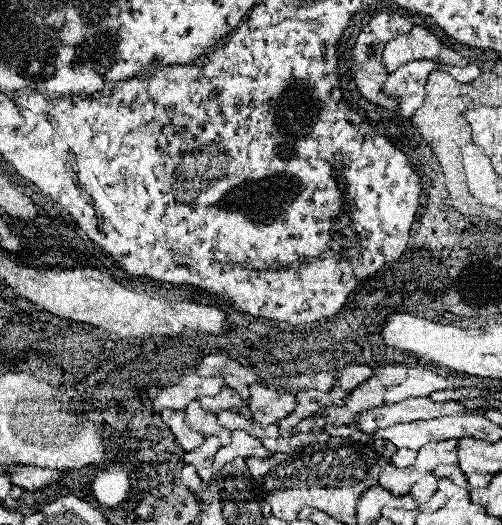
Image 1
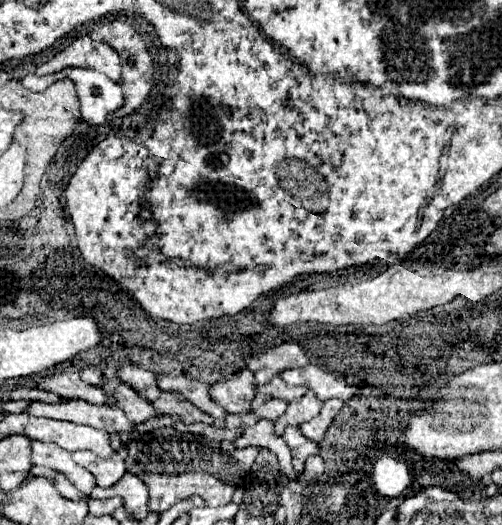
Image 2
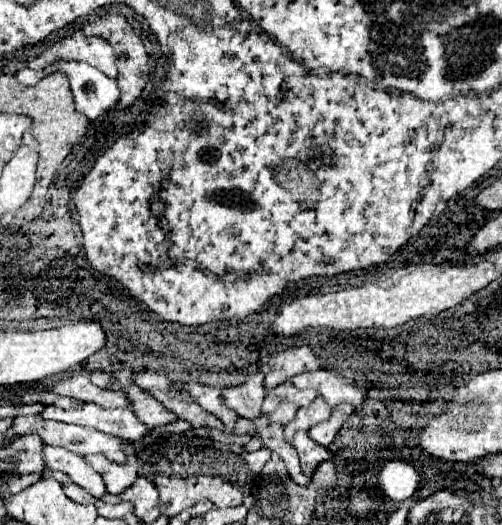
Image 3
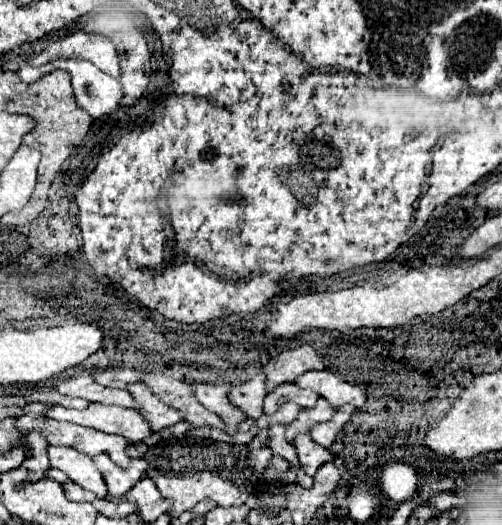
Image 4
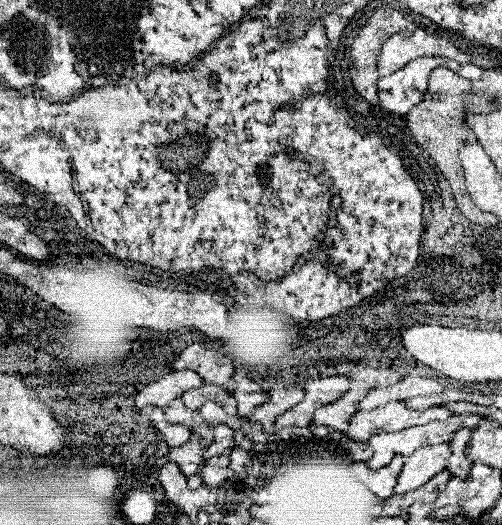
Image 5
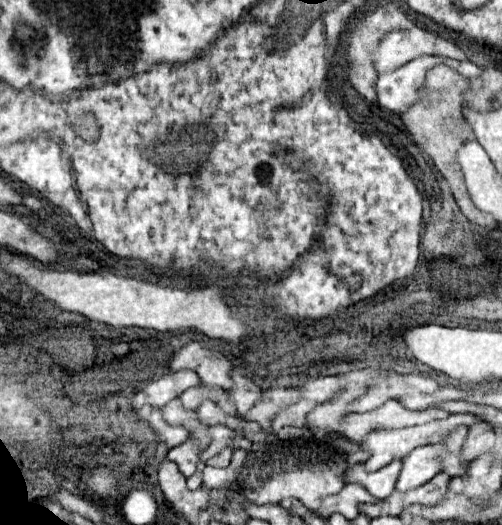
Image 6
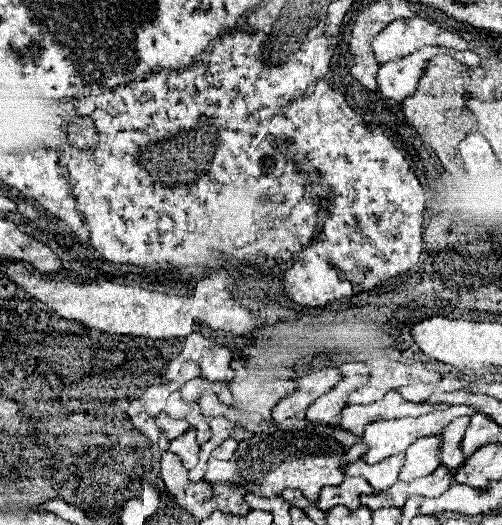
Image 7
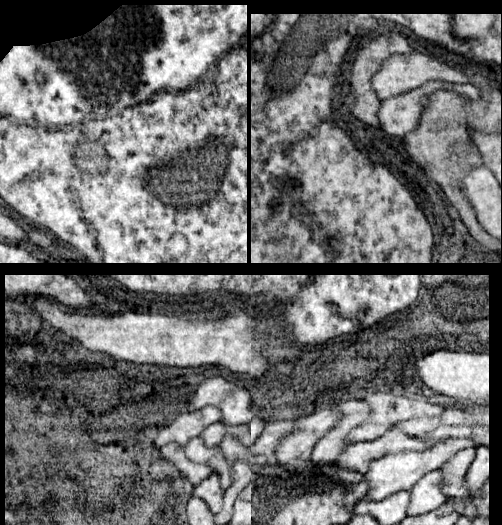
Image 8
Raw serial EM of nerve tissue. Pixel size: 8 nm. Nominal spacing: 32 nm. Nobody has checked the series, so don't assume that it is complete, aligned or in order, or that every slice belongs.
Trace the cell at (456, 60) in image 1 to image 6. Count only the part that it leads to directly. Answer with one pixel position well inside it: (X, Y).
(399, 47)

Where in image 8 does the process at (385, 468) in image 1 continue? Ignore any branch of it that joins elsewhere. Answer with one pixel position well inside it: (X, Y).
(390, 513)

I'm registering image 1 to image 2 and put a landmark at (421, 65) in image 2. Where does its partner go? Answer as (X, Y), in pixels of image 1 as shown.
(80, 55)

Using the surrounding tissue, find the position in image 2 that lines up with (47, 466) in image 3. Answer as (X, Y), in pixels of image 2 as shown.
(39, 462)

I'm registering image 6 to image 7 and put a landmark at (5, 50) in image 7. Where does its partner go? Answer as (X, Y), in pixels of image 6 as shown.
(8, 42)

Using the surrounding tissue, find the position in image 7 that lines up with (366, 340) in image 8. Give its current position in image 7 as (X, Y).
(365, 303)

